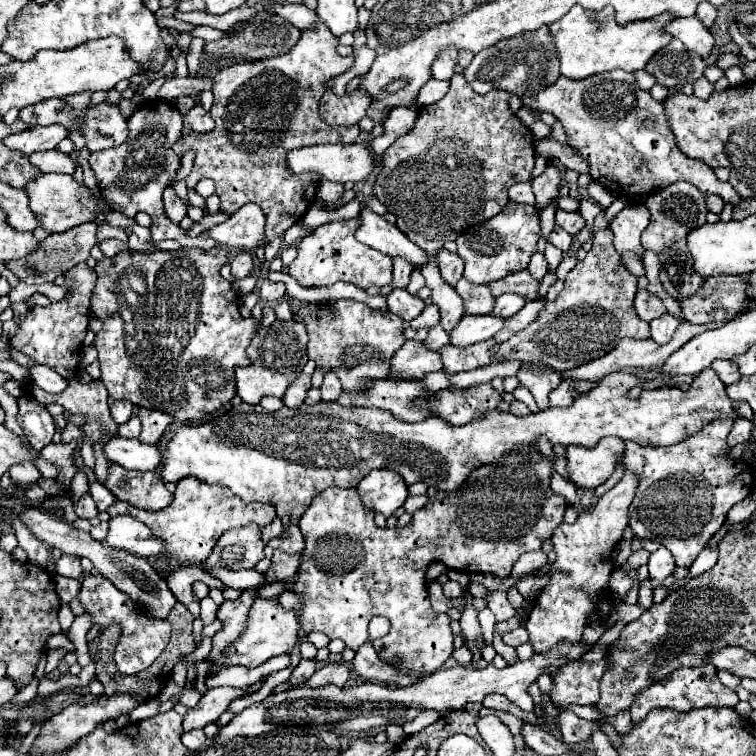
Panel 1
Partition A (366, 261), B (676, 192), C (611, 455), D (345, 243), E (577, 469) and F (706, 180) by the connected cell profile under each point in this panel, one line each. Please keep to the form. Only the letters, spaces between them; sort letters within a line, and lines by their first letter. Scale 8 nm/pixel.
A D
B
C E
F

